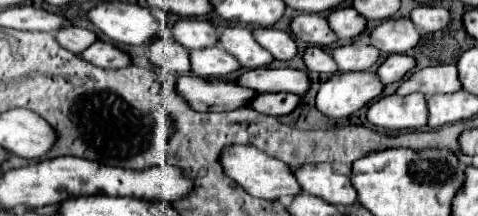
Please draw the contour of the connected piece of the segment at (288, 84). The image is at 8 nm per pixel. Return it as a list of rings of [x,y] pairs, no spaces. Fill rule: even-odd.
[[[258,68],[258,70],[246,70],[238,78],[240,86],[248,86],[260,94],[268,92],[292,92],[298,96],[304,96],[310,90],[310,76],[306,70],[294,70],[294,68]]]

